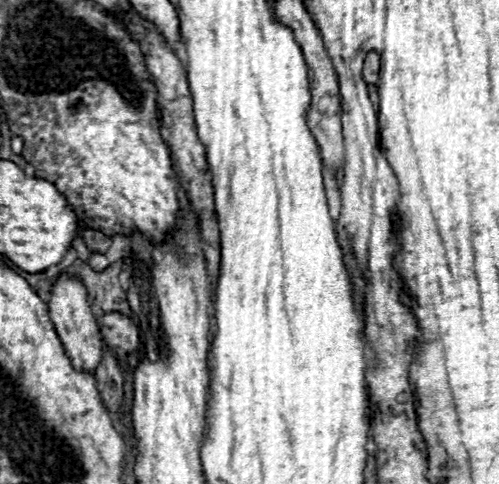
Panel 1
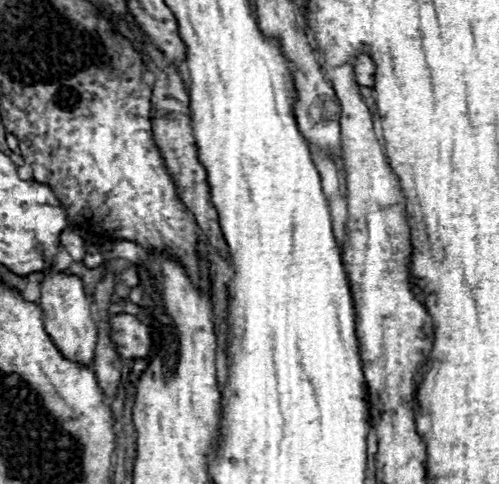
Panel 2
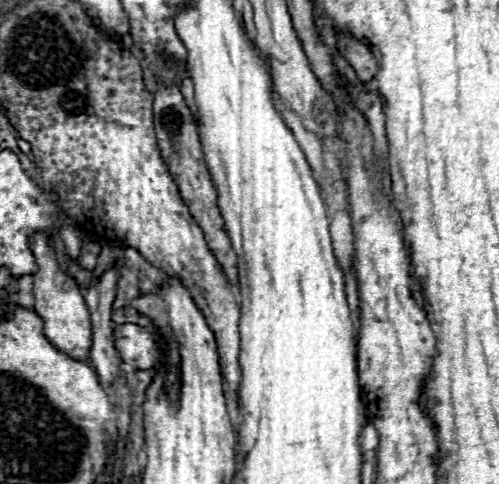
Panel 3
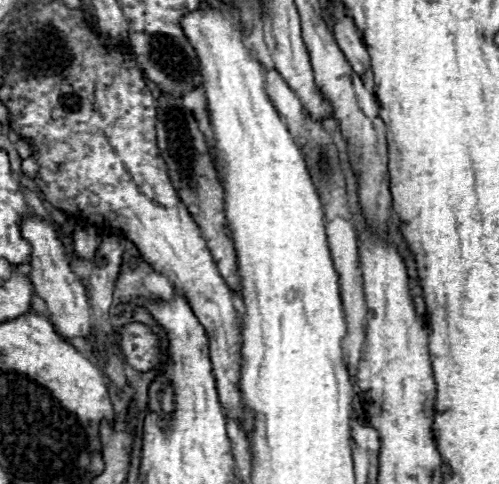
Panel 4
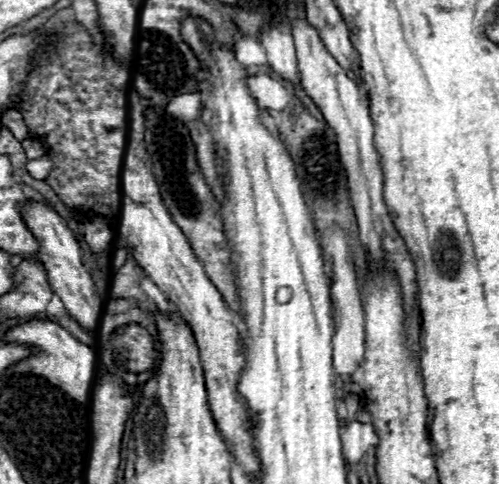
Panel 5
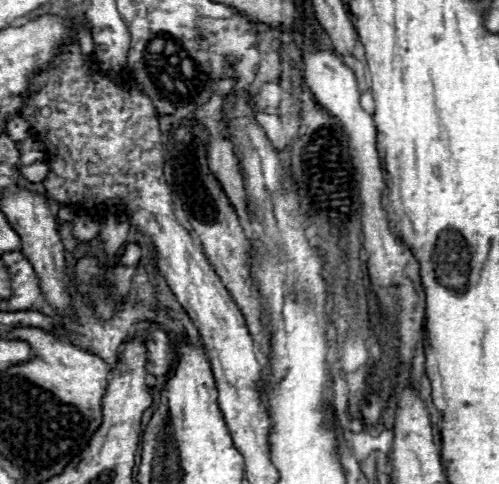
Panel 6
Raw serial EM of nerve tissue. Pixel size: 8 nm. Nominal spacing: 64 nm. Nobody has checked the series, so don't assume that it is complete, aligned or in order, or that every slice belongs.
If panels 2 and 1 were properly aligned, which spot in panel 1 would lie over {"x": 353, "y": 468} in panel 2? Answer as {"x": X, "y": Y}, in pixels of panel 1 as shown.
{"x": 347, "y": 460}

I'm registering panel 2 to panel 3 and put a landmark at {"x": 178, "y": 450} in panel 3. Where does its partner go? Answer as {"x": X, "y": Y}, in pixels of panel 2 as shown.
{"x": 168, "y": 447}

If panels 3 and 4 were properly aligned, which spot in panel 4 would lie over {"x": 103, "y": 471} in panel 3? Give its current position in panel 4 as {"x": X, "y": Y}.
{"x": 103, "y": 473}

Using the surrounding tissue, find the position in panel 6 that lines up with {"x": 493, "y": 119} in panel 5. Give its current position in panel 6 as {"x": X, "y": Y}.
{"x": 498, "y": 120}

